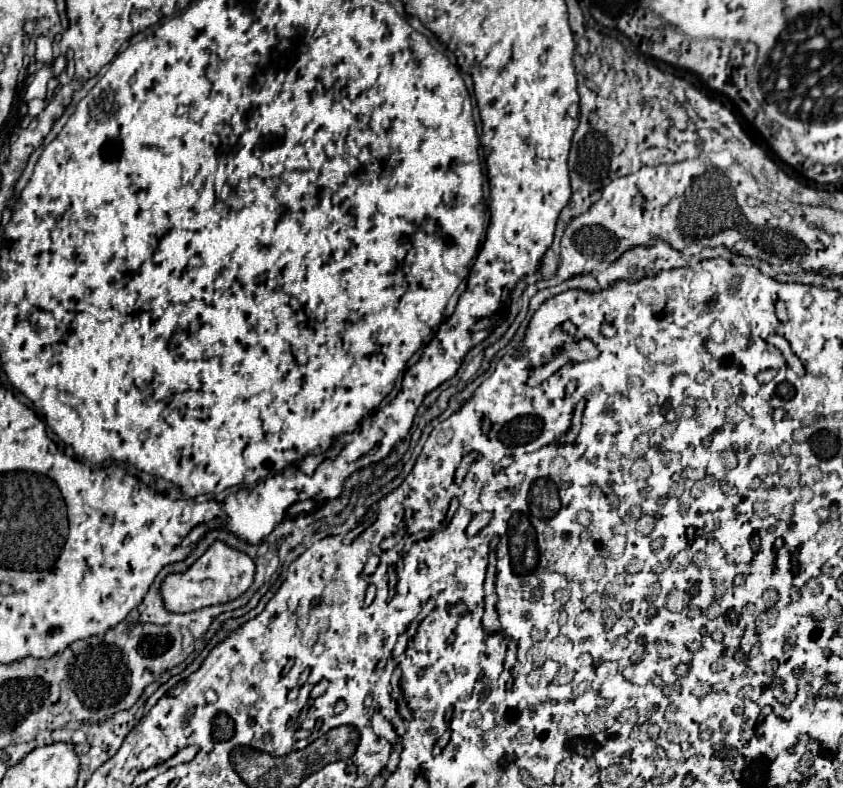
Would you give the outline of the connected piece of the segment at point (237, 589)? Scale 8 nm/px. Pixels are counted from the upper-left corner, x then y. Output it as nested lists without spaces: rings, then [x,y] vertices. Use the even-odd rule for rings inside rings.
[[[215,542],[185,574],[167,576],[161,584],[161,596],[169,612],[195,612],[207,606],[227,604],[243,596],[253,584],[253,576],[255,564],[247,554],[233,550],[223,542]]]

